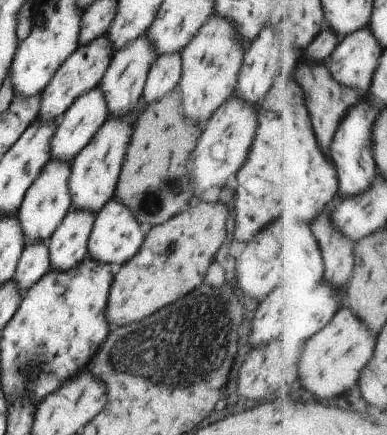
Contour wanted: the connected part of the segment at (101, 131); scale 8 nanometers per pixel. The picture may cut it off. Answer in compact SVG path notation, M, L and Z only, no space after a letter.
M141 98L127 115L107 117L93 137L90 137L87 145L72 159L68 179L71 209L91 210L93 213L97 213L103 204L113 197L118 173L126 154L126 147L130 142L132 128L145 105L147 104Z

